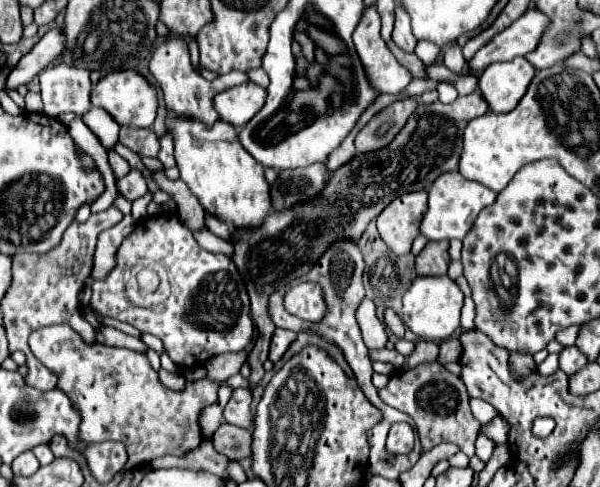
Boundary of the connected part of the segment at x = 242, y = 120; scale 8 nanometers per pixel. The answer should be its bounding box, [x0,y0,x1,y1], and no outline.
[214,83,266,129]

